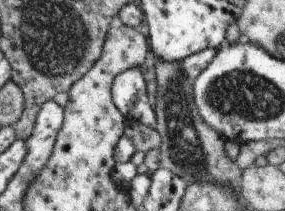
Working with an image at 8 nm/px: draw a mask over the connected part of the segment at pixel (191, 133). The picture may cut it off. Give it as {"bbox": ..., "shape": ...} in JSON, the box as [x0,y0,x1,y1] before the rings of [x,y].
{"bbox":[155,60,241,194],"shape":[[[156,60],[156,108],[157,124],[155,129],[161,138],[160,169],[168,169],[194,183],[216,183],[223,185],[238,194],[241,168],[236,162],[226,156],[222,138],[212,127],[209,127],[198,114],[194,104],[192,85],[190,80],[179,68],[182,61],[169,63]]]}

